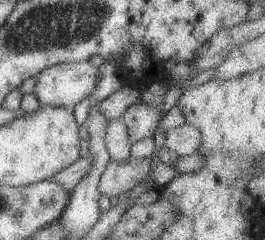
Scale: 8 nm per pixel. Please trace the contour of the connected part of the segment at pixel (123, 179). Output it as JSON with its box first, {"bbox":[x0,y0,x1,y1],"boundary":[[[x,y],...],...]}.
{"bbox":[99,159,151,197],"boundary":[[[111,159],[101,175],[99,190],[108,197],[127,194],[134,186],[151,176],[151,159]]]}

